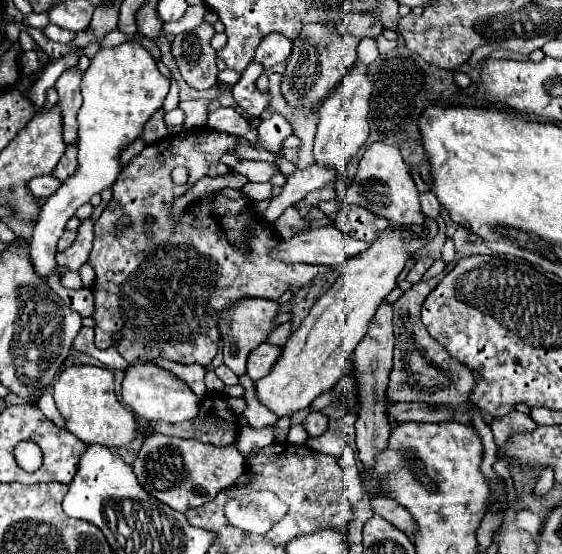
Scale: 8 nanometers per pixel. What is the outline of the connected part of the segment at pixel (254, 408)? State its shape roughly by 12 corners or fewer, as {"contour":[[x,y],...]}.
{"contour":[[243,374],[247,410],[243,416],[251,428],[275,424],[279,416],[259,402],[253,380]]}

